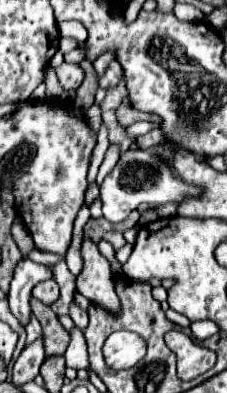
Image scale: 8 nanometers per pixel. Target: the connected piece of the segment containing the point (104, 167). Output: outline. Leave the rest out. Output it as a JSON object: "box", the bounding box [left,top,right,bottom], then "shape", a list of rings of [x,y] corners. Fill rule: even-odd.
{"box":[97,145,119,185],"shape":[[[110,145],[97,174],[97,185],[102,184],[104,178],[111,172],[118,159],[119,148],[117,145]]]}

